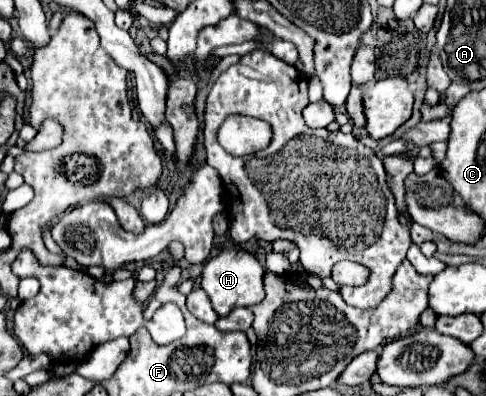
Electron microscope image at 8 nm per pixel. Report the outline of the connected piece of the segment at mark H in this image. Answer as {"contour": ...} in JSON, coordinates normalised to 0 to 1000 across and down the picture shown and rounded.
{"contour":[[[457,626],[424,662],[416,682],[416,732],[432,747],[444,793],[465,798],[473,783],[490,773],[519,773],[539,758],[543,747],[539,702],[543,702],[543,677],[519,641],[481,626]]]}

